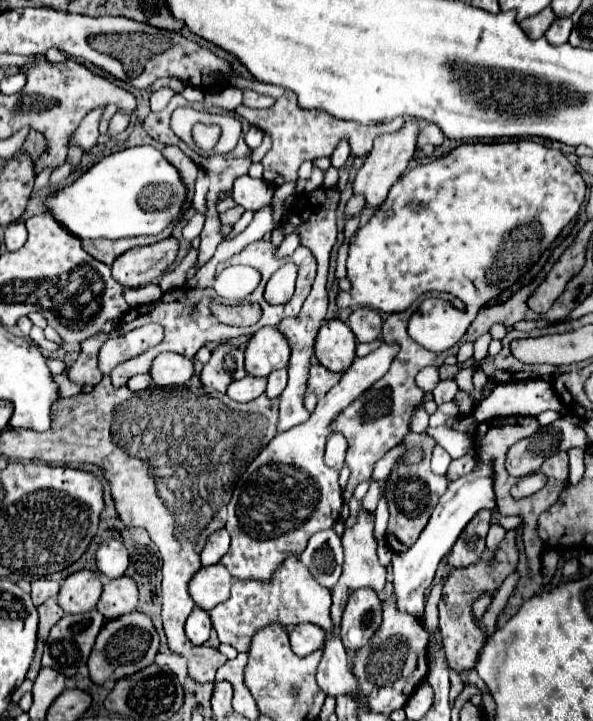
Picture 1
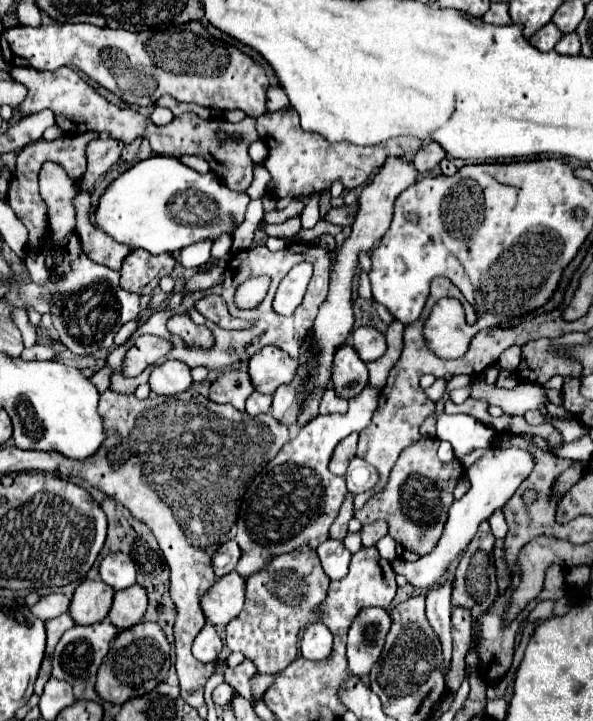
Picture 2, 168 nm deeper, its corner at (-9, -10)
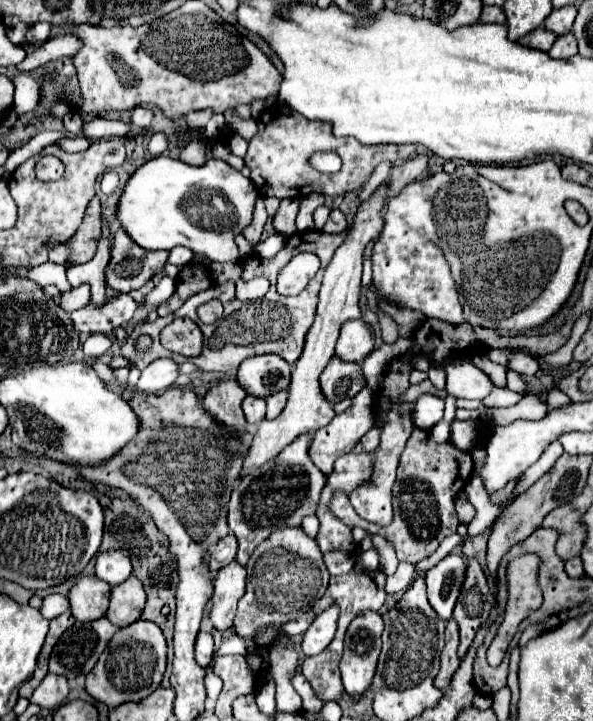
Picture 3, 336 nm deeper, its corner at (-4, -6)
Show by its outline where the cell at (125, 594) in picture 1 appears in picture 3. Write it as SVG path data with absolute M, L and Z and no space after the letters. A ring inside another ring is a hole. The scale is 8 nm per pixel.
M129 576L123 584L111 590L111 604L105 616L119 628L129 626L135 620L139 620L143 606L145 606L143 584L135 576Z

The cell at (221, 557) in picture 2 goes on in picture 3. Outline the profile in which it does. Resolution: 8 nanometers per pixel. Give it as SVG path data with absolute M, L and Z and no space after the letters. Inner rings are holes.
M233 534L221 538L211 548L211 556L209 556L209 568L211 568L211 572L217 572L219 568L231 564L235 560L235 554L237 554L237 538Z

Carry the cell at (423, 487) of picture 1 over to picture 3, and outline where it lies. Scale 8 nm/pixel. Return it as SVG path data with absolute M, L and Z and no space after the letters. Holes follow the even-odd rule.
M415 428L397 468L397 480L393 488L393 512L395 514L389 526L377 526L357 516L357 512L353 510L345 494L337 494L331 500L331 510L347 526L361 526L369 534L385 536L393 544L399 560L415 564L431 556L441 544L441 540L451 536L457 530L459 522L457 522L453 500L455 500L455 494L459 494L459 490L463 490L463 486L467 484L469 480L467 472L471 470L473 470L473 462L469 454L455 450L451 442L437 444L431 432Z

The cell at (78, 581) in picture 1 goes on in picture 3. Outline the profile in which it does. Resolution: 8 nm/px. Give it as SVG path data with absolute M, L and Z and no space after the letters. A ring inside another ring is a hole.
M85 576L69 590L71 614L77 622L93 622L105 616L109 608L111 586L97 576Z

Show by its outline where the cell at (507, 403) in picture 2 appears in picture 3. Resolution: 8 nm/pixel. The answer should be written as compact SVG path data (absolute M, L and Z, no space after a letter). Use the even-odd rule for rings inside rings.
M447 362L447 392L455 398L467 398L467 400L483 400L491 394L493 382L491 378L479 370L473 362Z

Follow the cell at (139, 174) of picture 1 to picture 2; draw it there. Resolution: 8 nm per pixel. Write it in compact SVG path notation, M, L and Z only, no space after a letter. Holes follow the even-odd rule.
M152 156L116 178L96 210L96 224L116 242L130 248L144 248L150 254L176 252L200 240L218 240L220 234L232 234L232 228L244 220L250 196L234 192L216 178L214 172L200 174L178 158Z

